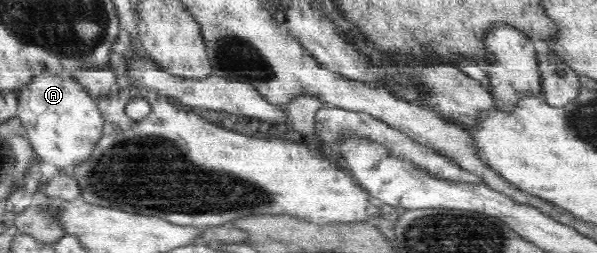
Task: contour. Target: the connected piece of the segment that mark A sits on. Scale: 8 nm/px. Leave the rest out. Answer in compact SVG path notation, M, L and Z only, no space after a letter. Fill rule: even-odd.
M40 72L34 74L22 87L17 88L16 93L18 95L17 116L25 127L32 149L42 162L55 165L58 170L67 173L71 167L78 166L79 162L84 162L90 157L95 143L103 135L105 121L97 104L98 97L90 94L81 82L70 74Z

